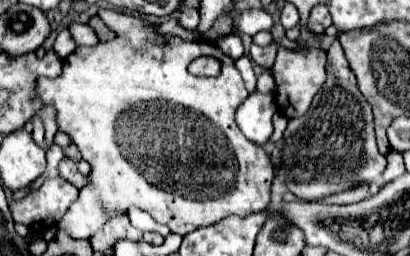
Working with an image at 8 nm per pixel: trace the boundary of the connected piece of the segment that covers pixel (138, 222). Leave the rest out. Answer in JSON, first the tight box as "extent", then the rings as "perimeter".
{"extent":[128,206,171,237],"perimeter":[[[131,206],[129,208],[128,217],[131,224],[136,228],[146,231],[156,231],[163,237],[166,237],[169,233],[171,233],[168,226],[155,222],[148,213],[137,207]]]}

